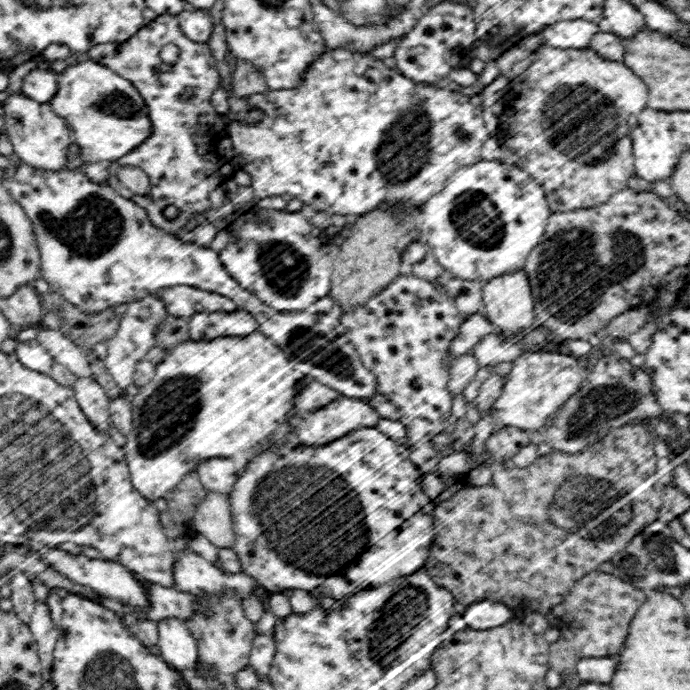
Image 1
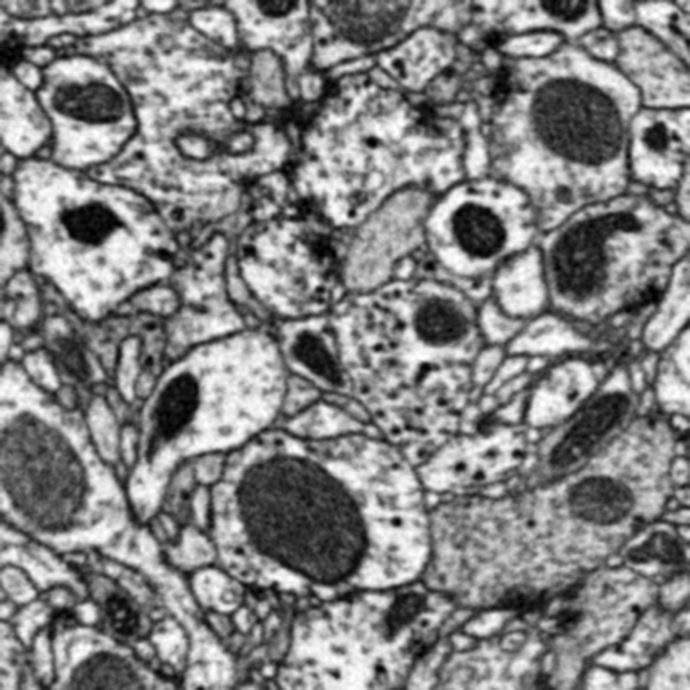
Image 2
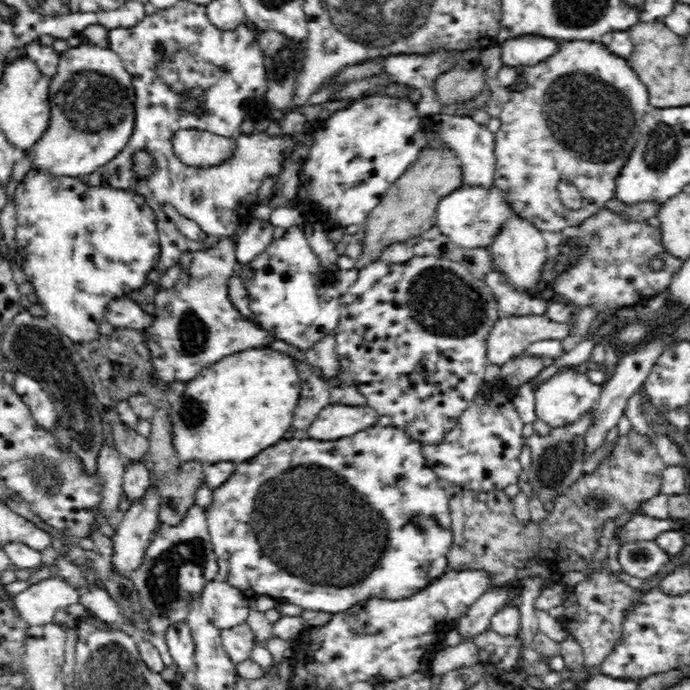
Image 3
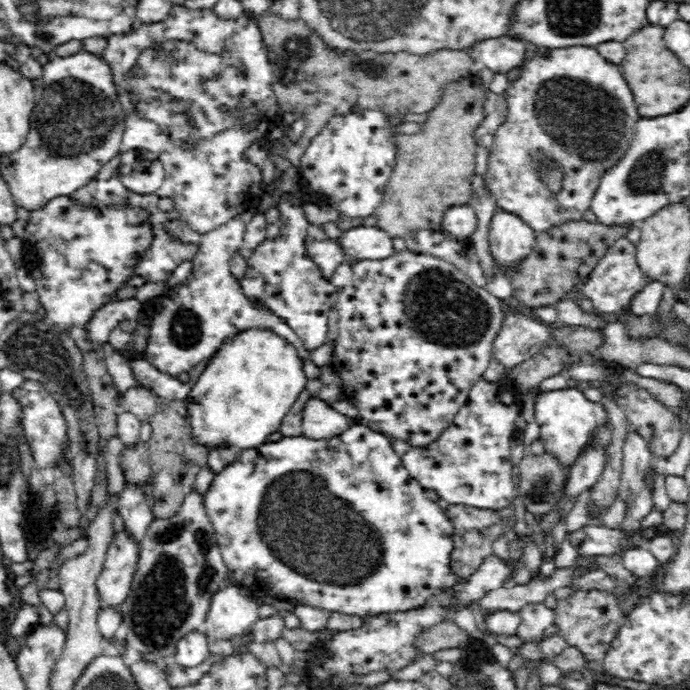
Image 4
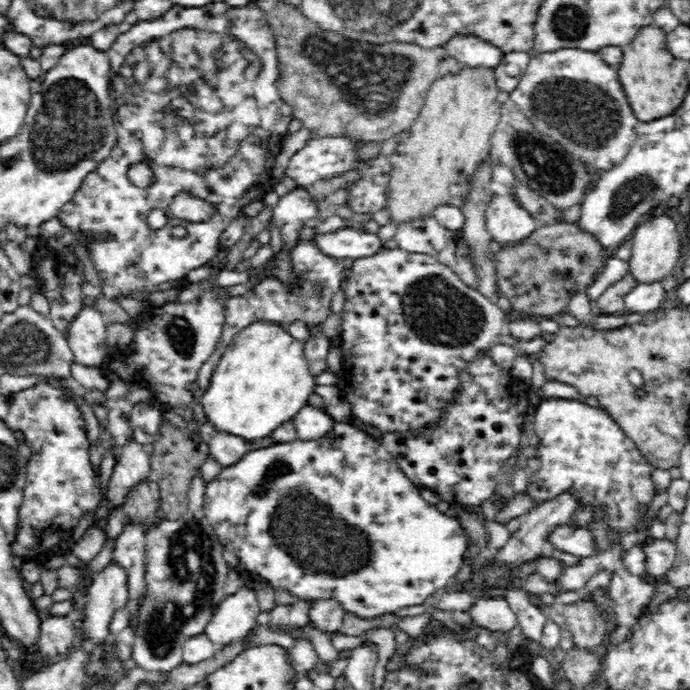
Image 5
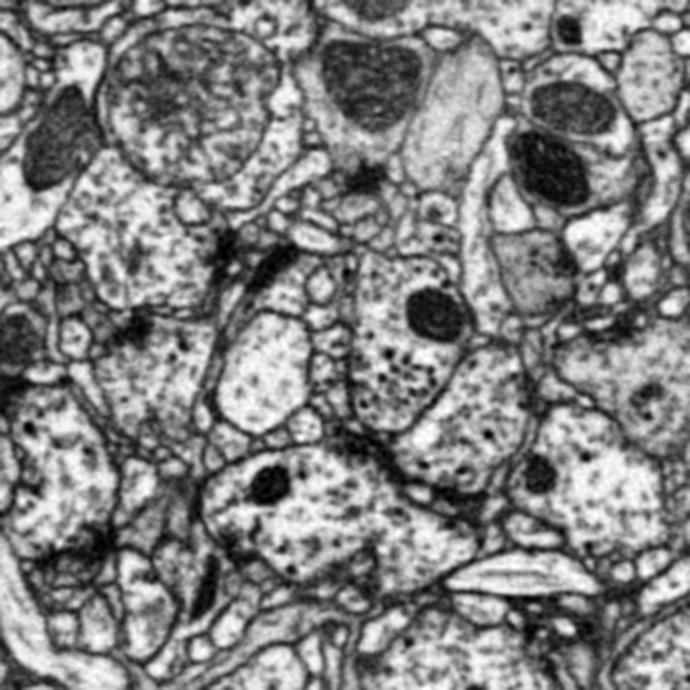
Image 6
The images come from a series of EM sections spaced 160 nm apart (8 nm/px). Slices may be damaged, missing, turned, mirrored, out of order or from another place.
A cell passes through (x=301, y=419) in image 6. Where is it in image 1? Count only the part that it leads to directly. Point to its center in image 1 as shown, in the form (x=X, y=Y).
(x=340, y=418)

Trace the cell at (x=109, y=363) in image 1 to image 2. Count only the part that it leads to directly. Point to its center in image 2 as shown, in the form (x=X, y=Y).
(x=127, y=370)

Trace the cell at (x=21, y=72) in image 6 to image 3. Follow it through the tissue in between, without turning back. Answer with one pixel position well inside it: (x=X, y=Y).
(x=23, y=97)

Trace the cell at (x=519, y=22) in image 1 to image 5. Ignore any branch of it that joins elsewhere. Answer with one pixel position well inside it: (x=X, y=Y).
(x=597, y=3)

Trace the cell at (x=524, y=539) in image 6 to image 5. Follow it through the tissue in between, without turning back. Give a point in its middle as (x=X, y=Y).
(x=576, y=540)

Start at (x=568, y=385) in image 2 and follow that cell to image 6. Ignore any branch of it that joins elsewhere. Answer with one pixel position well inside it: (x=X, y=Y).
(x=583, y=476)

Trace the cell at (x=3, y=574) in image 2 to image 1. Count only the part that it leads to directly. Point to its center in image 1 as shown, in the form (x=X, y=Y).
(x=22, y=596)

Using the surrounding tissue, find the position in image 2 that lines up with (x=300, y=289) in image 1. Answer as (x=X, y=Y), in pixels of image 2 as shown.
(x=300, y=292)

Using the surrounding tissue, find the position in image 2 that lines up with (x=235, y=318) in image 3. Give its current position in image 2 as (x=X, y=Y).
(x=235, y=298)

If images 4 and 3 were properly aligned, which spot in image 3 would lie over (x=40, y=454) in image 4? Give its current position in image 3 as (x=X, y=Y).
(x=44, y=460)

